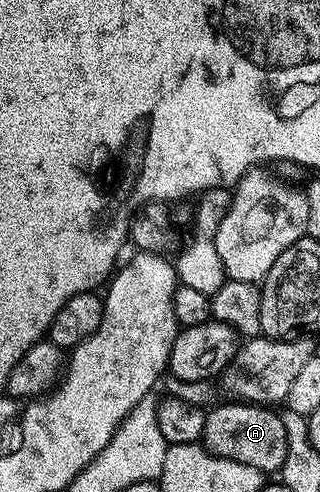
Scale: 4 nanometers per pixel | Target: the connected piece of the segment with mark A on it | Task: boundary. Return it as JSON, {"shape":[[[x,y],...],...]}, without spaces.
{"shape":[[[249,403],[218,405],[206,414],[202,441],[217,457],[227,457],[236,463],[256,467],[264,475],[277,474],[288,453],[288,435],[281,416],[270,407]]]}

